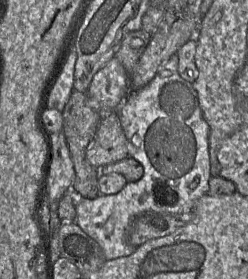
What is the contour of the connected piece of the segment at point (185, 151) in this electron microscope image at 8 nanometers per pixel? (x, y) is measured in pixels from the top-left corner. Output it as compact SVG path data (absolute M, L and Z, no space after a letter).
M172 55L165 63L161 65L155 77L148 83L144 88L131 91L126 96L125 100L118 108L119 119L122 129L127 138L127 150L130 157L139 161L143 166L143 176L136 182L127 182L124 188L116 194L103 195L100 194L95 199L85 198L80 195L74 188L73 184L68 188L65 194L70 195L73 199L74 205L76 207L76 219L75 223L92 239L94 239L101 247L105 259L107 261L116 259L118 257L129 256L135 252L136 248L128 241L128 230L132 221L142 213L145 212L157 212L157 213L169 213L178 214L185 212L192 212L195 203L203 195L208 194L209 190L209 179L211 177L210 173L210 154L209 154L209 132L210 128L208 123L203 117L202 110L198 102L198 95L194 89L192 83L185 81L178 72L178 57L177 55Z

